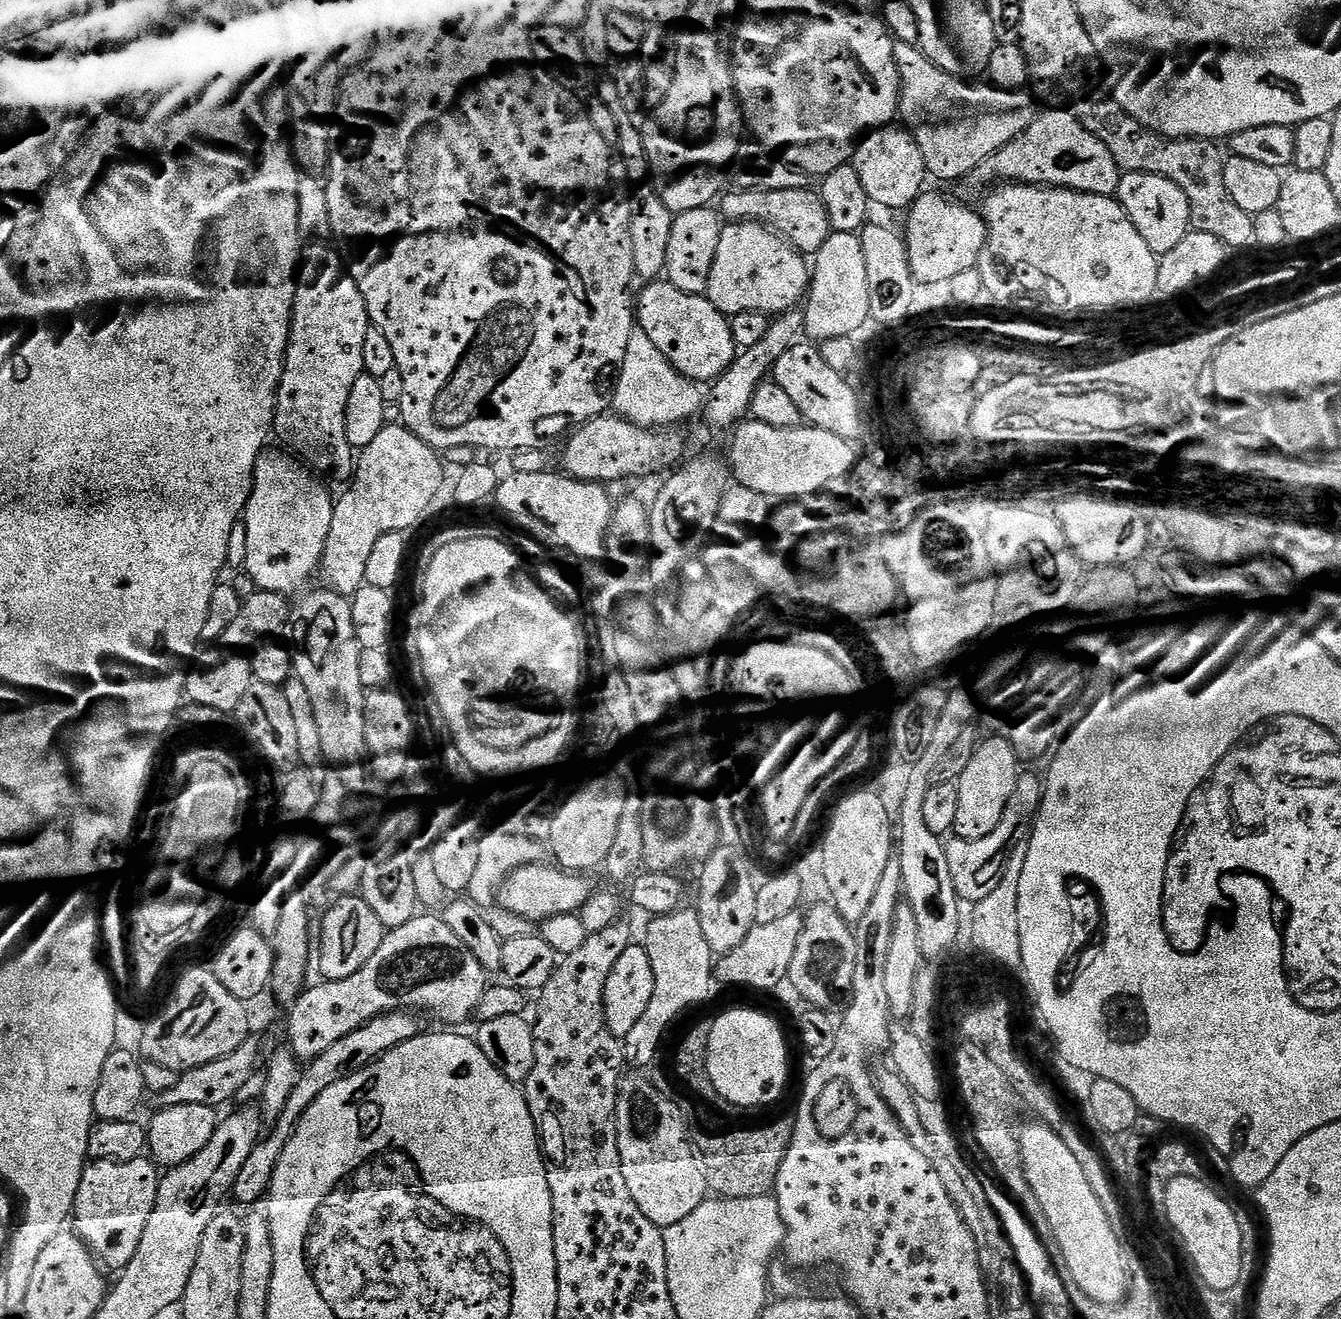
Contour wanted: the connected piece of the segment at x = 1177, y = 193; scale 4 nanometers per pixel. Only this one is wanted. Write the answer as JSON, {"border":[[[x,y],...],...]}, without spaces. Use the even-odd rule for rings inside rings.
{"border":[[[1123,173],[1115,199],[1119,200],[1120,209],[1157,258],[1170,254],[1170,250],[1174,250],[1192,228],[1190,198],[1186,198],[1170,178],[1158,178],[1158,174]]]}

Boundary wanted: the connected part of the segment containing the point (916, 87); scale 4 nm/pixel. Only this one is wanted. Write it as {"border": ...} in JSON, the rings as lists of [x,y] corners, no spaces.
{"border":[[[896,41],[894,62],[900,71],[898,116],[903,127],[907,128],[918,142],[922,158],[928,167],[928,175],[933,181],[960,180],[963,176],[970,175],[975,168],[980,168],[983,164],[985,167],[994,154],[998,154],[1007,144],[1017,140],[1036,121],[1037,101],[1027,91],[1007,92],[992,87],[988,82],[969,82],[967,79],[946,74],[946,70],[934,66],[934,62],[930,62],[930,58],[926,58],[924,51],[917,45]]]}

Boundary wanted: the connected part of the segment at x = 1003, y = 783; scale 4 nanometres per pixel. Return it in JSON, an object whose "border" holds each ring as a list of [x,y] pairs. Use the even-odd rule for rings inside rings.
{"border":[[[988,738],[976,752],[956,784],[958,790],[958,818],[955,819],[955,835],[961,840],[986,838],[1002,822],[1008,803],[1016,793],[1022,775],[1022,765],[1014,754],[1014,746],[1008,738]]]}

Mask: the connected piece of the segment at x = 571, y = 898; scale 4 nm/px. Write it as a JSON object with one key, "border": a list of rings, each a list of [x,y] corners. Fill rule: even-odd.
{"border":[[[539,862],[520,867],[503,883],[499,895],[499,905],[507,912],[520,915],[528,921],[543,922],[555,915],[573,914],[584,908],[596,891],[596,886],[580,874]]]}

